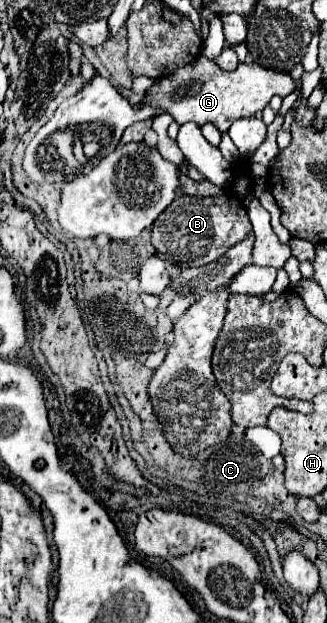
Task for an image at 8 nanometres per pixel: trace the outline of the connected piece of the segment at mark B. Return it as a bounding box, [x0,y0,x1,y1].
[152,195,252,267]

